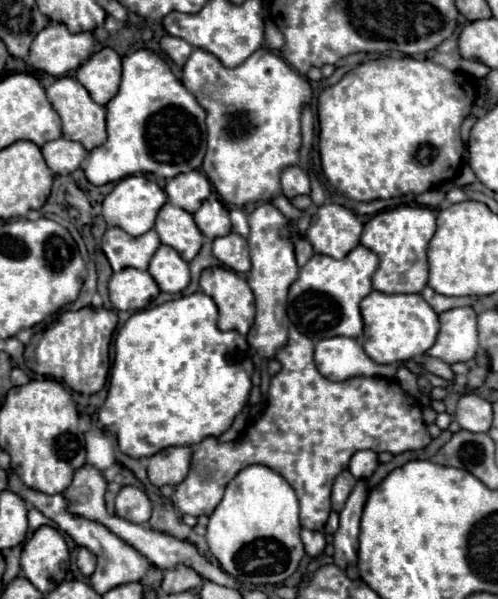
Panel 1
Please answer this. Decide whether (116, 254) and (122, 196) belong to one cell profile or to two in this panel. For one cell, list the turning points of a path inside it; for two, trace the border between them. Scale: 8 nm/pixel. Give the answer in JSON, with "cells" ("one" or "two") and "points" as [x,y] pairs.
{"cells":"two","points":[[107,227],[122,228],[124,232],[127,232],[130,236],[135,237],[142,236],[142,234],[145,234],[146,232],[149,232],[153,229]]}

